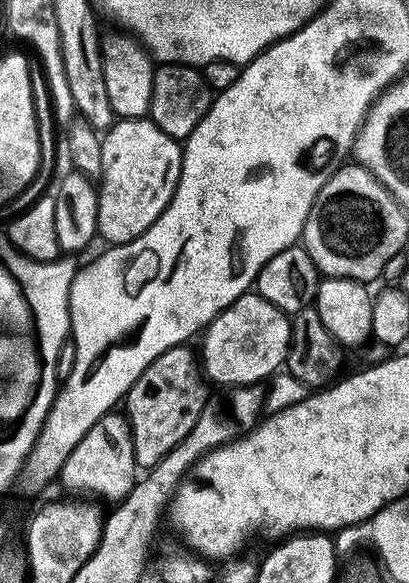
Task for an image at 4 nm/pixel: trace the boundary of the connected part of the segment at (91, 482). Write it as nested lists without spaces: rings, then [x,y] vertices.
[[[112,410],[107,412],[77,442],[77,446],[69,454],[61,473],[64,480],[71,488],[80,488],[80,493],[96,492],[110,502],[122,502],[137,483],[137,465],[135,462],[135,447],[131,437],[131,421],[122,411]]]

